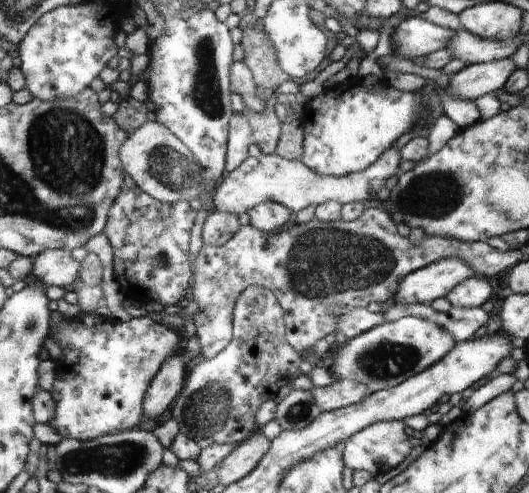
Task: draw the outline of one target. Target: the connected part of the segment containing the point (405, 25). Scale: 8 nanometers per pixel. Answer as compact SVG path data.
M409 17L396 27L391 42L399 55L411 60L445 48L454 33L419 17Z

